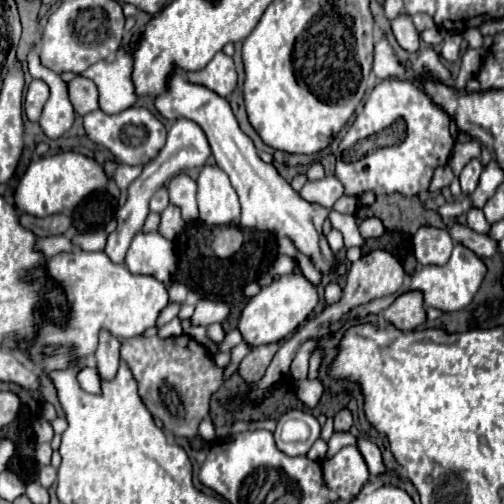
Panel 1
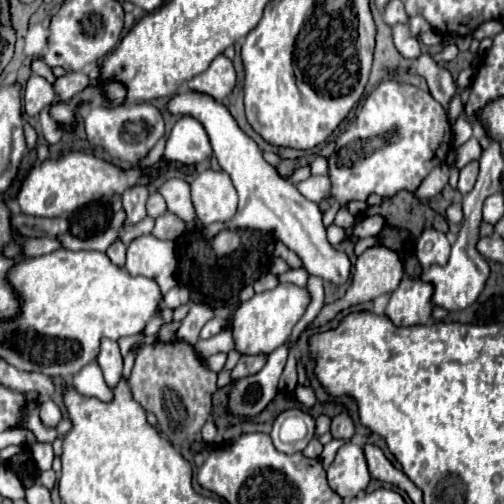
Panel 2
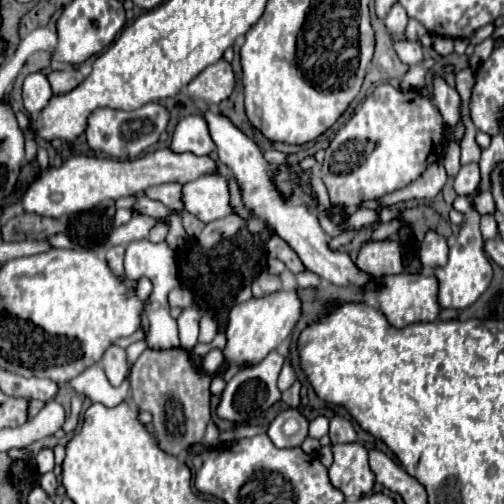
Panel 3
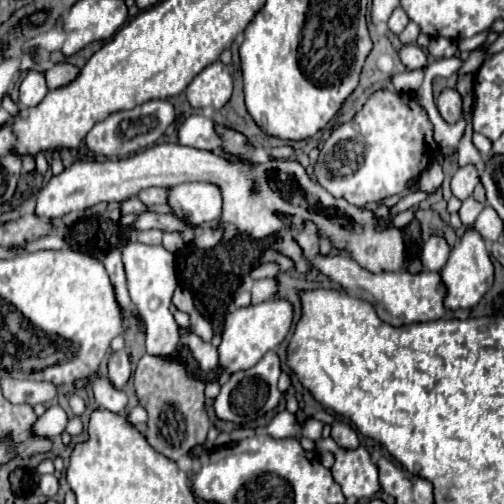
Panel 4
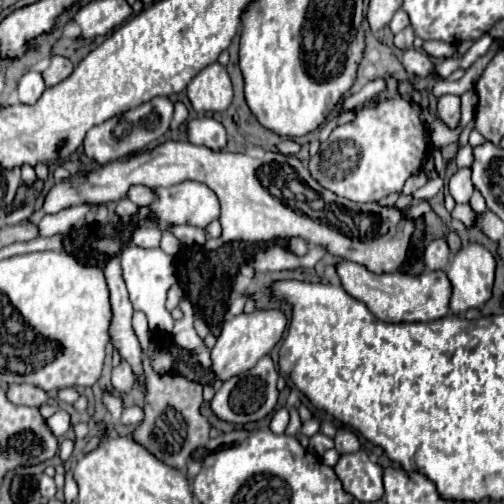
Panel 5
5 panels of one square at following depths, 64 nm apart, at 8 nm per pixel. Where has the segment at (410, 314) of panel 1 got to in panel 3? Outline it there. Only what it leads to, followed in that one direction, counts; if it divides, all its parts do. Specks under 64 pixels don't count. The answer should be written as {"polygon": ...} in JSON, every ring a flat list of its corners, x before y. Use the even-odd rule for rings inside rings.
{"polygon":[[402,272,398,276,386,276,382,278,382,290,378,294,380,312,396,328,404,328,414,322,434,322,440,310,436,296,438,296,438,282,434,276,408,274,408,272]]}

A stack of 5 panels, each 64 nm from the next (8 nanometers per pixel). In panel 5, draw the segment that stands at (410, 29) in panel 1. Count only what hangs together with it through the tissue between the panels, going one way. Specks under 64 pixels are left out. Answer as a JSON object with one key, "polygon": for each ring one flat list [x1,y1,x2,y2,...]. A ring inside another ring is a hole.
{"polygon":[[408,48,408,50,404,50,400,62,404,64,408,74,416,74,420,78,432,76,432,60,430,60,430,56,424,50]]}

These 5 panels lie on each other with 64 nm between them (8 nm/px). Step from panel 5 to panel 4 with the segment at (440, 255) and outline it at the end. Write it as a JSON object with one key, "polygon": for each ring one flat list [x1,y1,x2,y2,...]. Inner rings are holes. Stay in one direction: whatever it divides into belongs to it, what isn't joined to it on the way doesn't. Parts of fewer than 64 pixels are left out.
{"polygon":[[430,236,422,248,424,270,440,272,448,260,448,254,450,254,450,248,448,248,446,240,442,236]]}

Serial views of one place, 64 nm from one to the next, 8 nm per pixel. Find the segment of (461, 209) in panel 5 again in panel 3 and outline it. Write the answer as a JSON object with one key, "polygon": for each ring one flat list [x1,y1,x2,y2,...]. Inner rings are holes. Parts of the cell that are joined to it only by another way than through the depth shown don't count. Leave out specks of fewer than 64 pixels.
{"polygon":[[490,192,480,194,480,196,476,198,476,204,474,204,474,206,476,206,476,210,478,210,482,216,486,216,486,214,498,214,498,208,496,208]]}

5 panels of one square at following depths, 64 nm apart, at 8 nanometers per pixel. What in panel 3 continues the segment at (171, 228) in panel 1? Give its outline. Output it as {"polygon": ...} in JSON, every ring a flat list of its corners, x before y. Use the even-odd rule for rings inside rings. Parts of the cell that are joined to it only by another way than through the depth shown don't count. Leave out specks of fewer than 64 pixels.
{"polygon":[[160,220,160,222,150,230,148,240,152,240,152,242,162,242,162,240,166,240,168,230,170,230,170,224,168,224,168,222,164,222,164,220]]}

